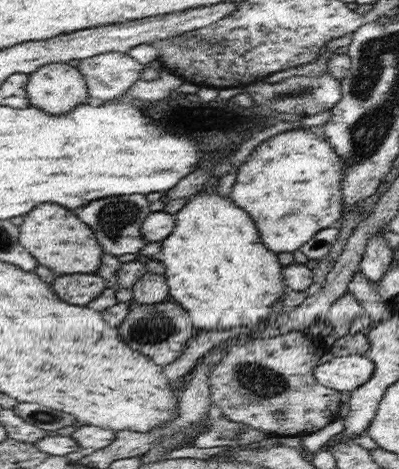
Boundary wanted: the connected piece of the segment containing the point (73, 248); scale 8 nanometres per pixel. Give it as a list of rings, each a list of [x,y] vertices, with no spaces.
[[[37,204],[37,208],[33,208],[25,216],[19,240],[29,250],[29,254],[37,258],[39,264],[51,268],[57,274],[97,272],[103,256],[103,250],[97,244],[93,230],[85,222],[81,222],[71,210],[57,204]]]

